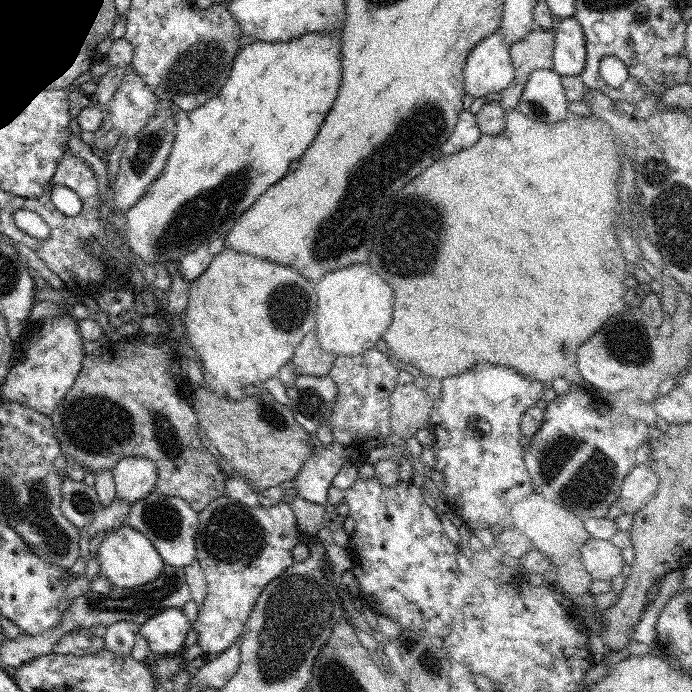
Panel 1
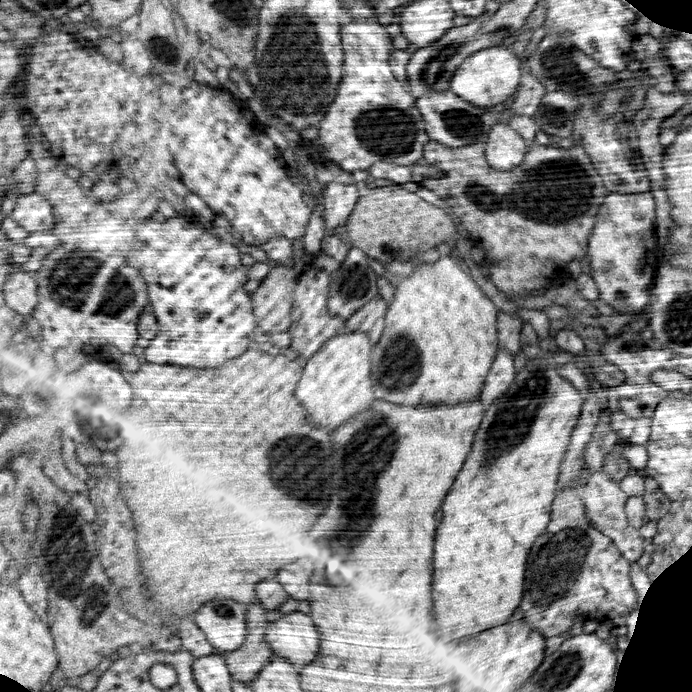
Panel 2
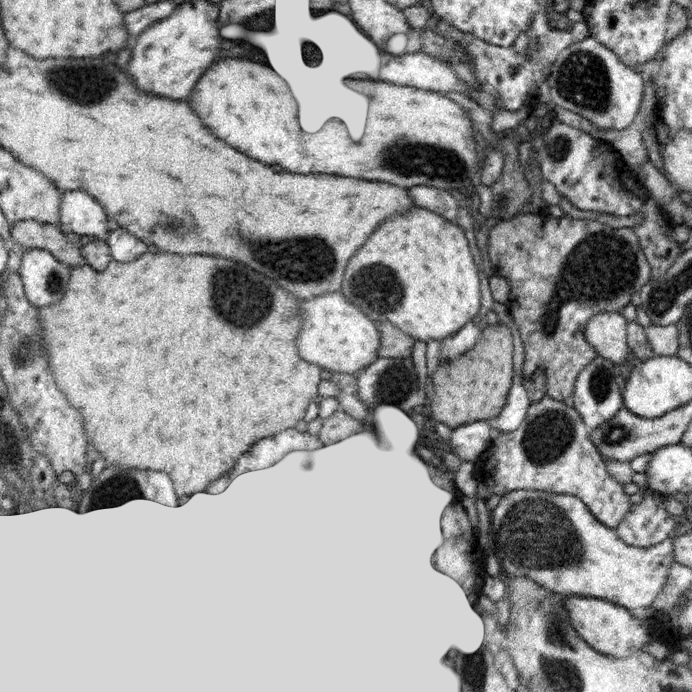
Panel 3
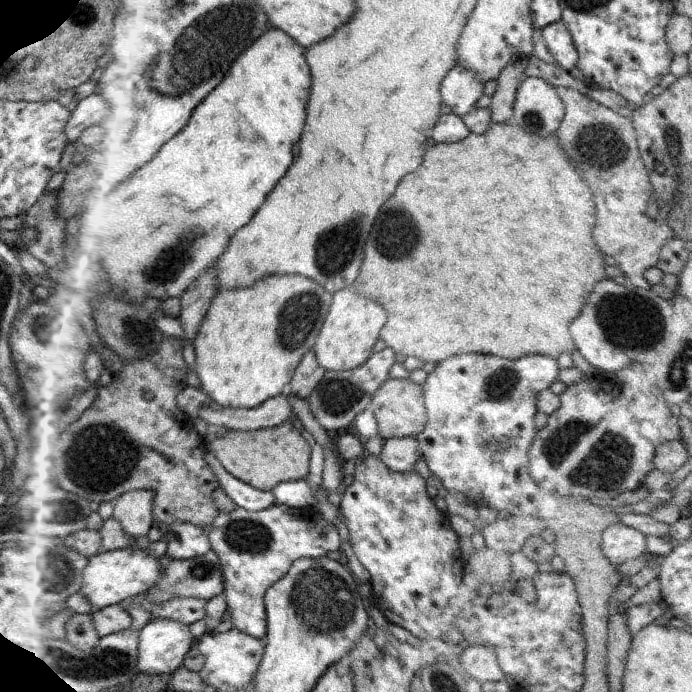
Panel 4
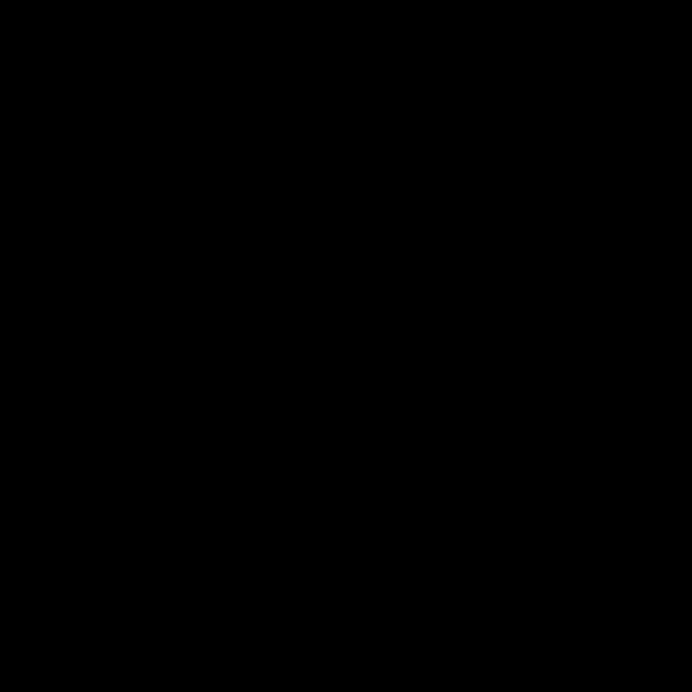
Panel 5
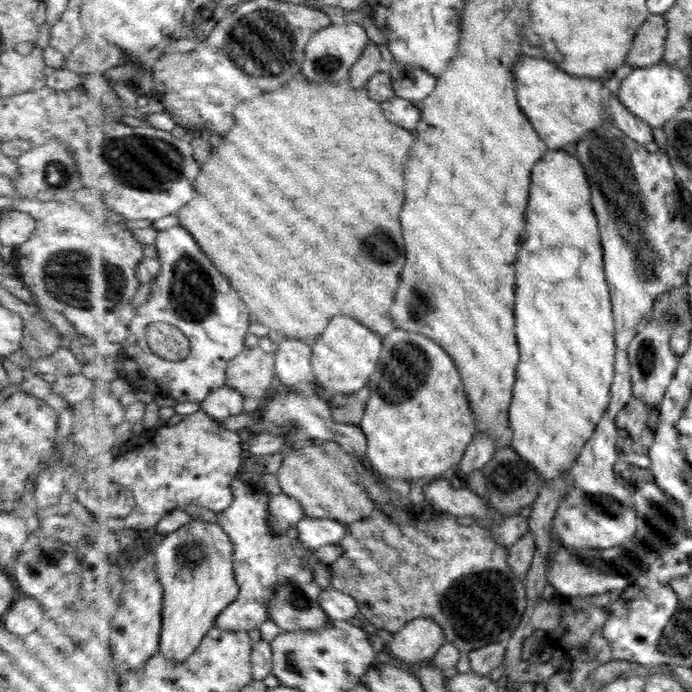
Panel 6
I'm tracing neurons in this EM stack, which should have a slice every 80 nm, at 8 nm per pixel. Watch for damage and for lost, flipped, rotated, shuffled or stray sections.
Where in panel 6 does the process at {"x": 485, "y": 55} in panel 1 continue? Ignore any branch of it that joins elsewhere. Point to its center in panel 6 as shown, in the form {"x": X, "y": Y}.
{"x": 410, "y": 83}

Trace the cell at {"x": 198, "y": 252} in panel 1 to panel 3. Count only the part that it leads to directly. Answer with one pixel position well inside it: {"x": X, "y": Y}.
{"x": 427, "y": 196}

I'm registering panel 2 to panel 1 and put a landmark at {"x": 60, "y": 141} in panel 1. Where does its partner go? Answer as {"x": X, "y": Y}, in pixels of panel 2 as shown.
{"x": 656, "y": 459}

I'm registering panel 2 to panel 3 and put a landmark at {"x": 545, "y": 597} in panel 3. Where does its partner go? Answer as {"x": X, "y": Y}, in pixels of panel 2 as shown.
{"x": 244, "y": 27}

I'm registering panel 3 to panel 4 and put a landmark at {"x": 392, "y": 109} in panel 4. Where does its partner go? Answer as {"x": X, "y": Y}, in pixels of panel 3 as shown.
{"x": 161, "y": 193}

